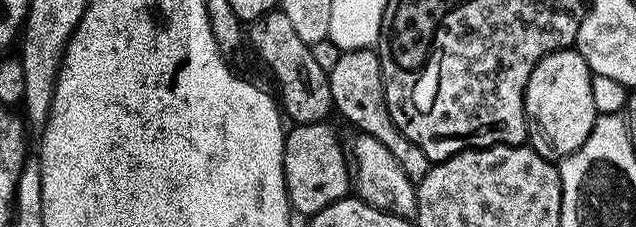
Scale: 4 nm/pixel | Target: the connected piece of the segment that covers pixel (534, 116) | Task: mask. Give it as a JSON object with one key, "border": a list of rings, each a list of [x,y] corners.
{"border":[[[574,47],[551,52],[529,74],[523,95],[523,115],[527,118],[530,147],[546,160],[558,162],[573,154],[589,138],[597,119],[593,106],[590,66]]]}

